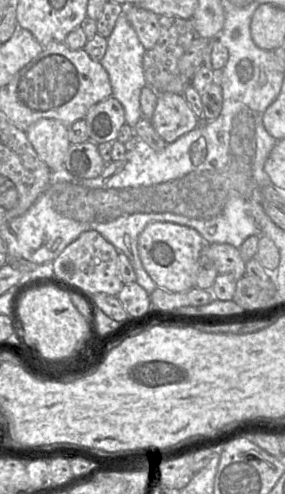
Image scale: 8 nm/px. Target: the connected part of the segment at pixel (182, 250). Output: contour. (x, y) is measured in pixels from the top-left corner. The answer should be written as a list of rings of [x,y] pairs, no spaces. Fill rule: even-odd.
[[[170,222],[150,223],[138,237],[138,253],[143,268],[157,287],[174,293],[196,287],[199,259],[204,247],[205,241],[196,230]]]

